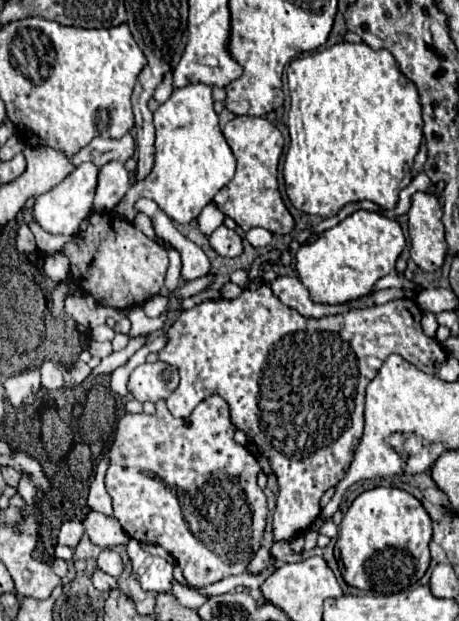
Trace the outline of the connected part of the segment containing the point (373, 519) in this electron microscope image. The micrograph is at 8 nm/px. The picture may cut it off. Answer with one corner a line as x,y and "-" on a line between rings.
372,488
360,494
344,514
338,530
340,534
336,546
340,548
340,560
344,566
342,578
348,586
368,590
374,594
394,594
416,584
430,566
428,542
432,538
432,522
426,510
422,508
420,500
416,500
412,494
400,488

